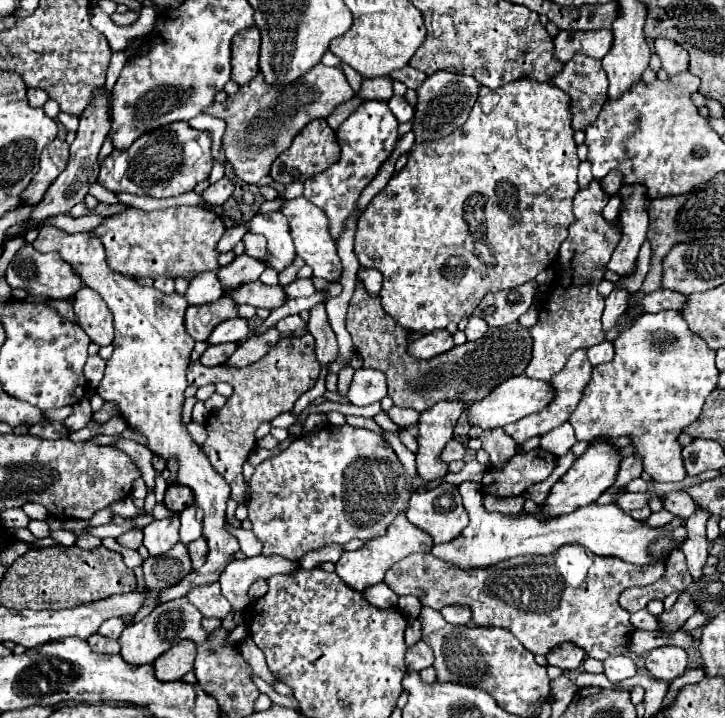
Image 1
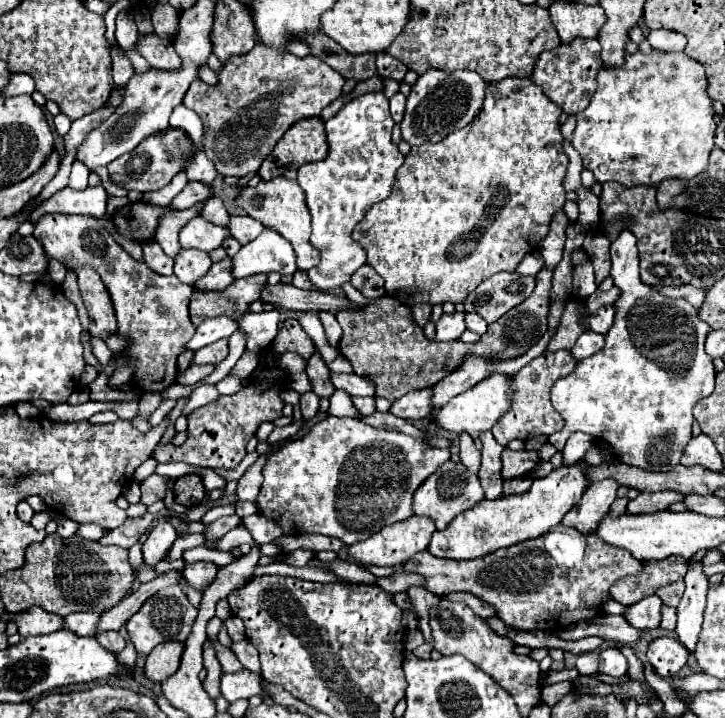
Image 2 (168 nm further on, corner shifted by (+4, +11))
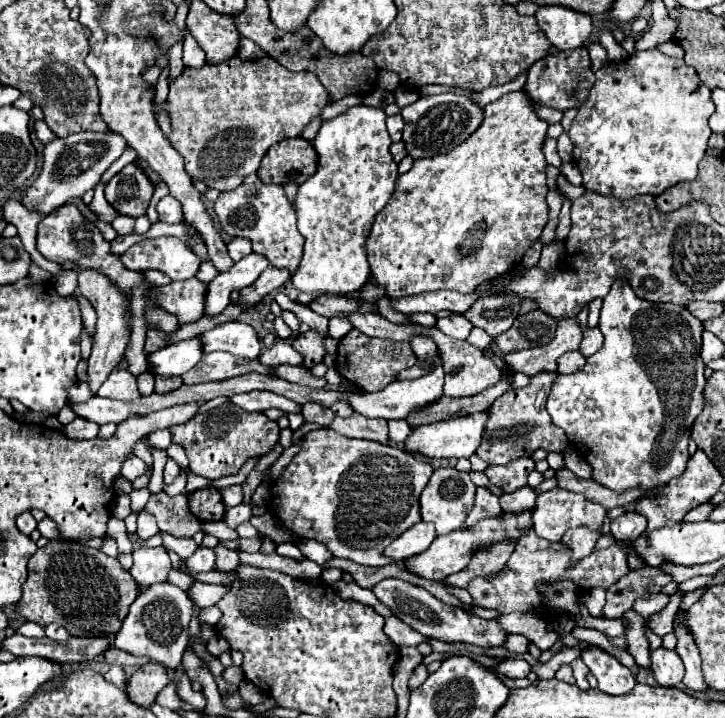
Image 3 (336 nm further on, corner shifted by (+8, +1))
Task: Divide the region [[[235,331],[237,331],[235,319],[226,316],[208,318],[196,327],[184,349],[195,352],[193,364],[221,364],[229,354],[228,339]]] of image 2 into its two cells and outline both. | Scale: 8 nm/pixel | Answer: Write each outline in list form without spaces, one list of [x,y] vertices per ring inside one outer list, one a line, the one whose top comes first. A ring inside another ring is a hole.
[[[226,316],[208,318],[196,327],[195,333],[193,333],[189,342],[184,345],[184,349],[197,352],[197,350],[208,347],[221,338],[230,339],[235,331],[237,331],[235,319]]]
[[[221,338],[216,342],[197,350],[193,355],[193,364],[197,365],[217,365],[221,364],[229,354],[228,339]]]

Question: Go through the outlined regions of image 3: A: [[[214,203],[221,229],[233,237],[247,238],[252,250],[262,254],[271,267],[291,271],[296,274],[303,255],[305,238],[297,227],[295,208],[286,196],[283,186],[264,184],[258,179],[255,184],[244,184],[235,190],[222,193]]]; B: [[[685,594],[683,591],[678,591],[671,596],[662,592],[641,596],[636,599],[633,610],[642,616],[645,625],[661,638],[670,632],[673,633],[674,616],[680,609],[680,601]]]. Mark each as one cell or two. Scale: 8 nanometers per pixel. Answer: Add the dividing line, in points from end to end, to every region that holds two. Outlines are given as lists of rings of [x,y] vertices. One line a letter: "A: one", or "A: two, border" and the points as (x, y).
A: one
B: two, border (670, 596), (663, 608), (645, 621)

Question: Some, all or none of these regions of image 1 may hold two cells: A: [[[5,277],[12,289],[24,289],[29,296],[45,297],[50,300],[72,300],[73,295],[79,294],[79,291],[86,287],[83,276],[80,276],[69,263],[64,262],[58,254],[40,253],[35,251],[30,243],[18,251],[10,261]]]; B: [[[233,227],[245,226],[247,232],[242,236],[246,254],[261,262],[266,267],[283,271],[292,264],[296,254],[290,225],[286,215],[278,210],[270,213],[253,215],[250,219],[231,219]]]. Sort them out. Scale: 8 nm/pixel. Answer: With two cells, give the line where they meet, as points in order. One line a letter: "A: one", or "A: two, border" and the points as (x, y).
A: one
B: two, border (247, 232), (259, 233), (266, 240), (268, 253), (266, 262)

